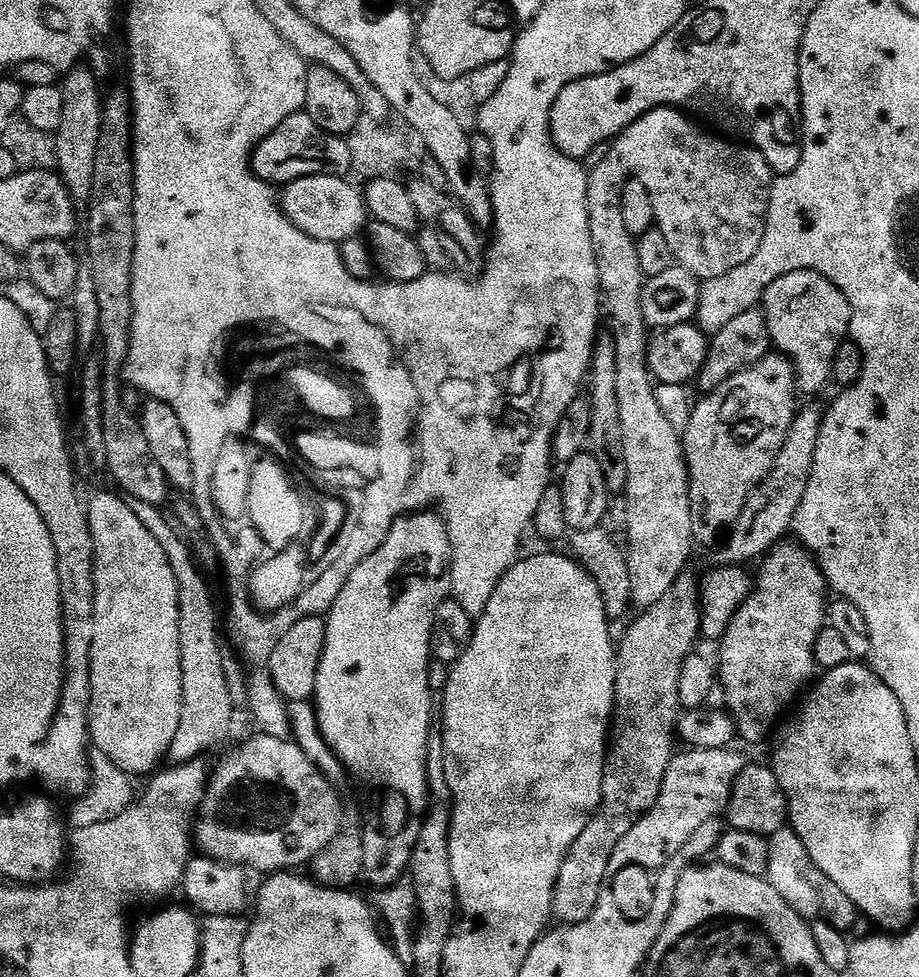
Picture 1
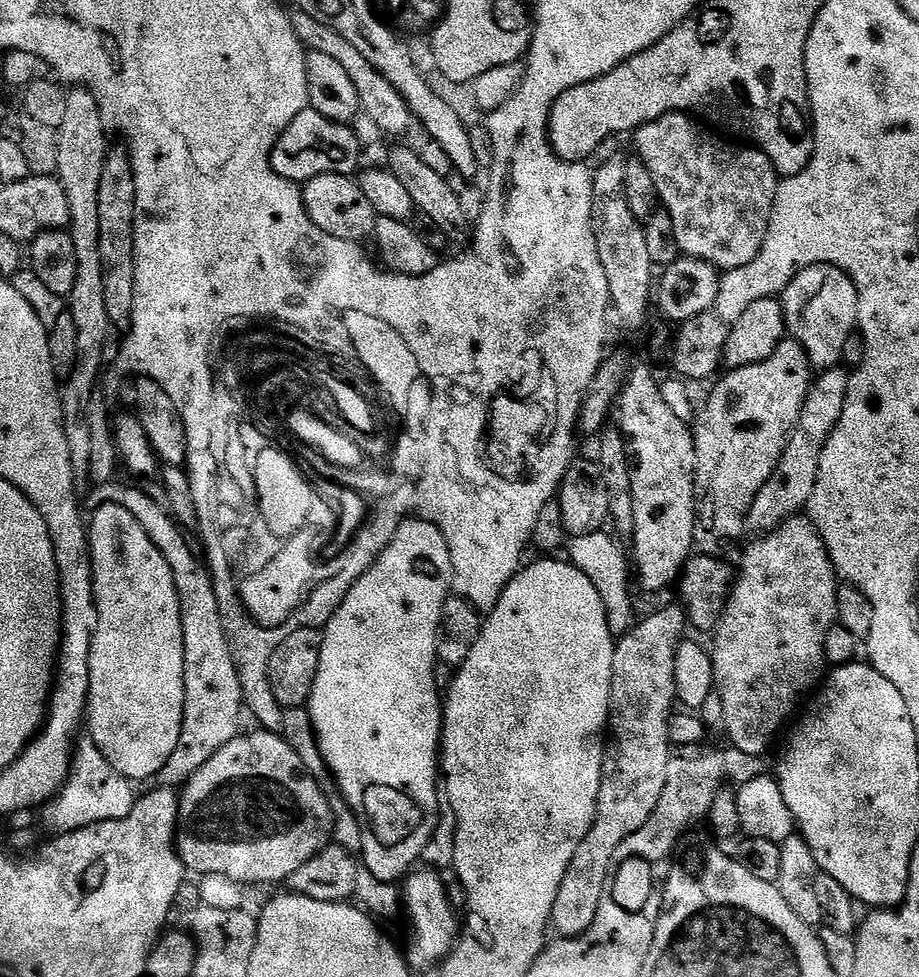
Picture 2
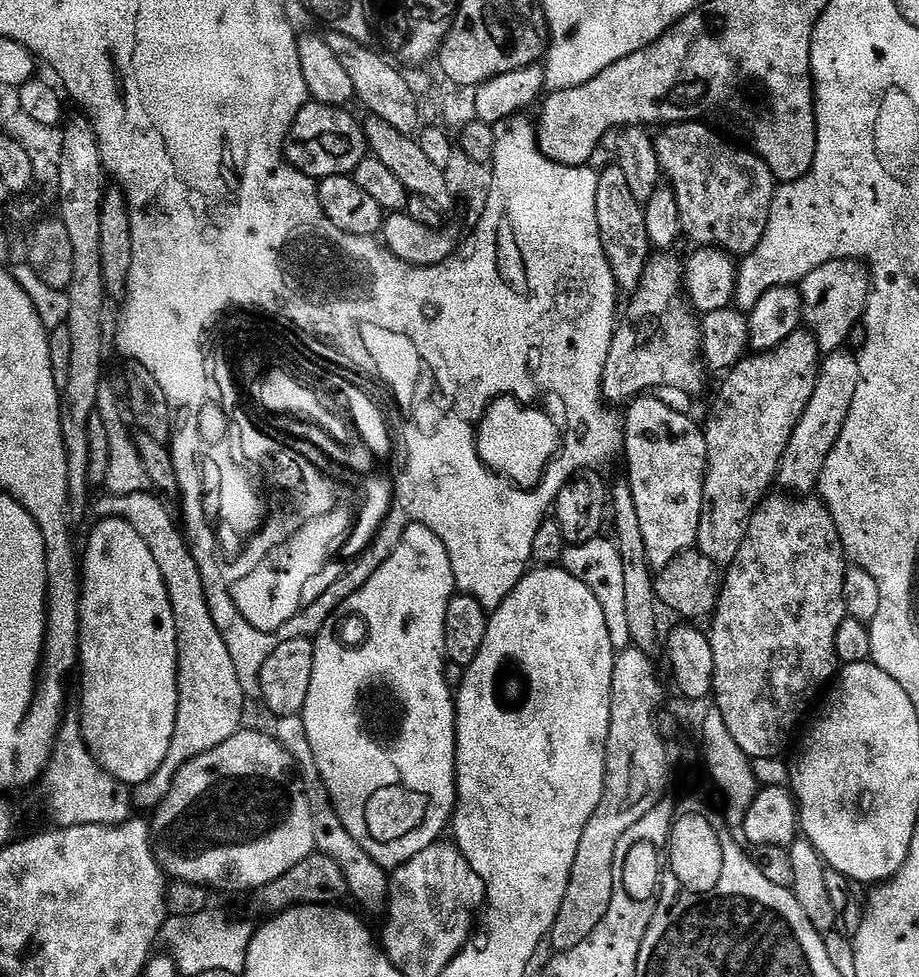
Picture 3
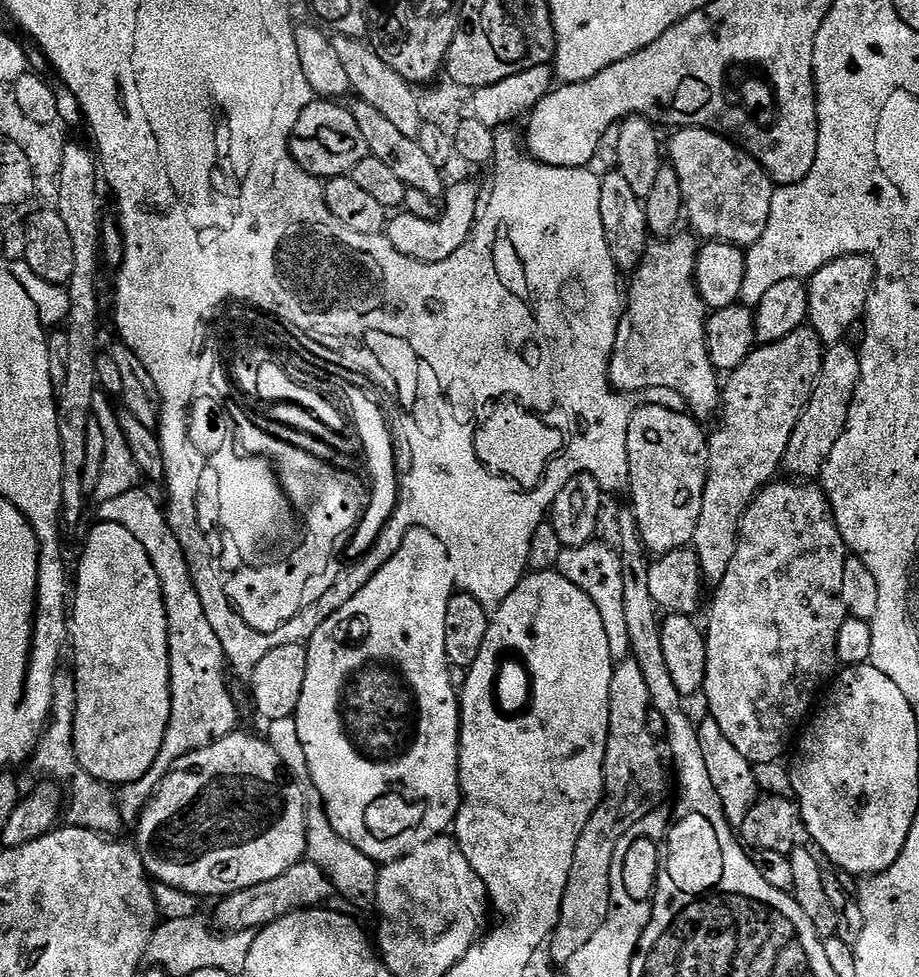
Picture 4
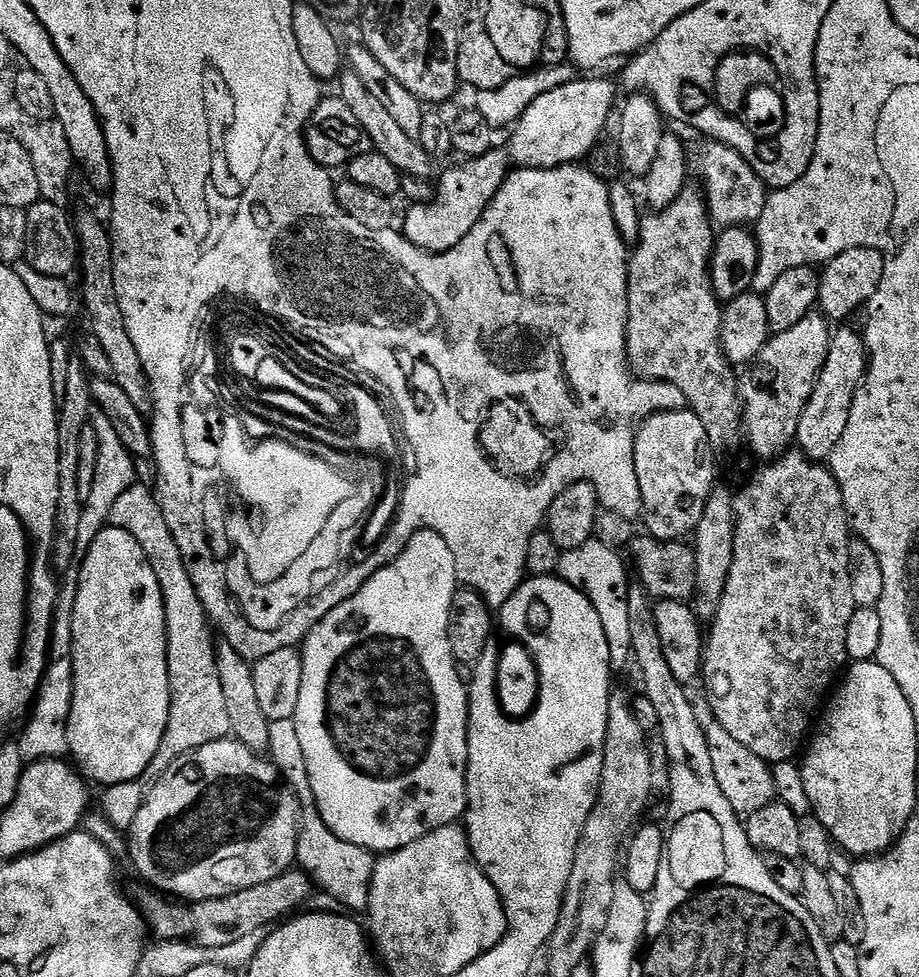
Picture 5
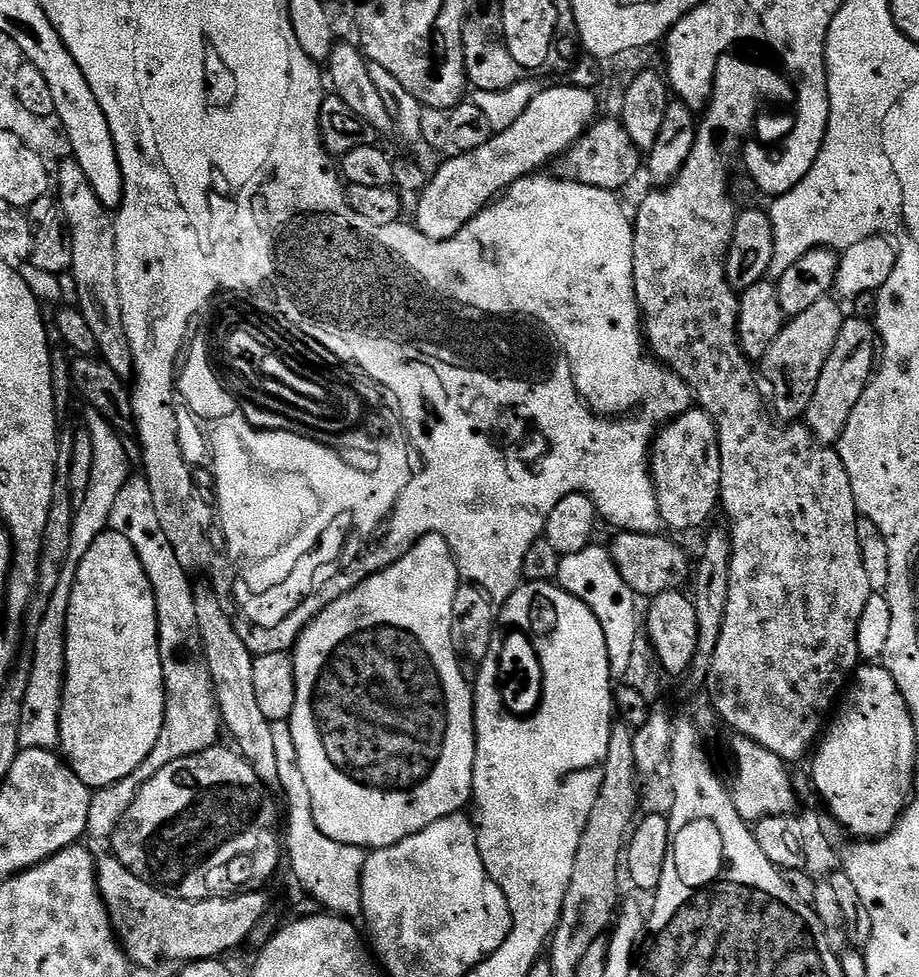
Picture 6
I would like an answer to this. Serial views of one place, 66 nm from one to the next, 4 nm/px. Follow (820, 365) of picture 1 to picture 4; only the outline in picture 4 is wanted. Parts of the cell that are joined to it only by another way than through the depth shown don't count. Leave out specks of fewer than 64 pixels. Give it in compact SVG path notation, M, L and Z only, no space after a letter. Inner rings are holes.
M840 256L830 261L826 266L815 269L811 273L812 280L808 285L808 319L807 323L820 335L820 341L825 346L839 344L851 333L853 326L861 323L865 315L872 289L876 282L876 264L871 256Z

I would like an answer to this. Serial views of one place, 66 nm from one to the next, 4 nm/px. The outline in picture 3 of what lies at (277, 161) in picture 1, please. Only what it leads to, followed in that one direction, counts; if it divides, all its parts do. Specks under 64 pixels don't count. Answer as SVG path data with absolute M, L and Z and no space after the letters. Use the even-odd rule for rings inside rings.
M315 102L305 104L284 139L285 160L317 181L327 176L347 176L355 172L358 162L362 162L369 152L364 125L359 119L356 121L344 108L331 108Z

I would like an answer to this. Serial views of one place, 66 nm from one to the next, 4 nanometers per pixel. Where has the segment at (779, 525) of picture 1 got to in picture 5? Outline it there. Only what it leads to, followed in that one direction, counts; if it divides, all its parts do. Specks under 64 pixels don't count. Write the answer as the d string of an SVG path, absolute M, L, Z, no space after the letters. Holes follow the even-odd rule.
M840 326L833 331L830 342L830 354L826 354L826 366L822 366L822 374L814 386L814 394L810 394L810 402L806 410L802 410L802 418L798 422L798 430L794 441L795 447L810 460L827 461L828 455L838 446L842 434L846 431L846 422L850 422L850 406L854 406L856 391L859 390L868 374L868 349L864 347L864 338L859 331Z

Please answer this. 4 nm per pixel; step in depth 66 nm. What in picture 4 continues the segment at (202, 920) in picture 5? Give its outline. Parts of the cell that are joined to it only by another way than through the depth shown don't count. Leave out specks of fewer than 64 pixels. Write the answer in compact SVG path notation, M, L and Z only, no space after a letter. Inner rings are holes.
M307 858L300 863L290 866L286 874L278 874L270 882L262 882L258 886L250 886L241 892L235 892L223 897L216 908L215 927L226 932L238 930L259 930L265 924L272 924L291 912L298 912L301 908L318 908L329 903L328 899L334 896L332 879L322 866Z

